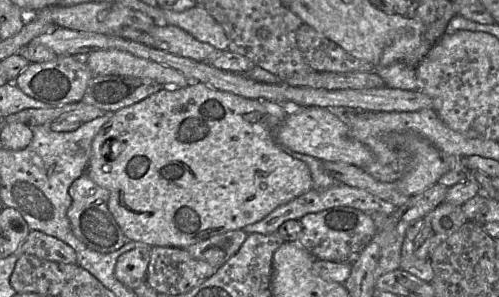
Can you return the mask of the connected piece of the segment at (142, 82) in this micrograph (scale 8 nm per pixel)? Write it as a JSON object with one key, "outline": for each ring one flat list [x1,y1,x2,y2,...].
{"outline":[[121,75,94,76,89,81,80,102,95,106,106,113,114,113,164,88,165,85,149,78]]}

